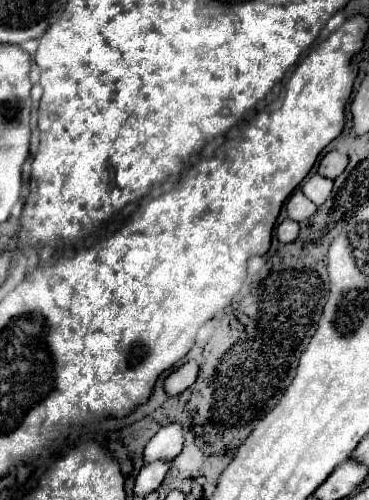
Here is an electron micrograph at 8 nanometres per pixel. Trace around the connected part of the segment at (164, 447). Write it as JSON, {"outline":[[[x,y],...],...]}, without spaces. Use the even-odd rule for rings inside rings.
{"outline":[[[168,424],[164,428],[158,430],[158,434],[146,444],[144,448],[144,462],[156,462],[156,460],[164,460],[164,462],[172,462],[184,444],[184,434],[182,434],[182,426],[176,424]]]}

